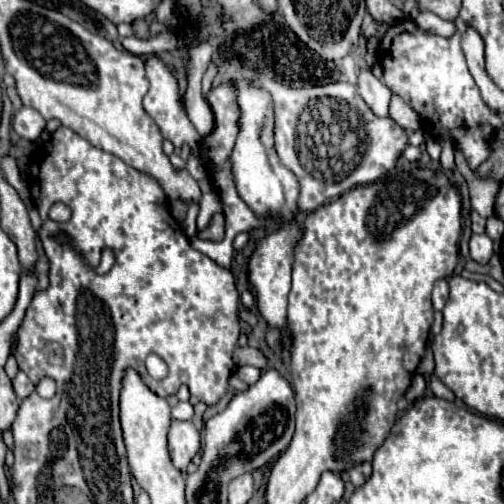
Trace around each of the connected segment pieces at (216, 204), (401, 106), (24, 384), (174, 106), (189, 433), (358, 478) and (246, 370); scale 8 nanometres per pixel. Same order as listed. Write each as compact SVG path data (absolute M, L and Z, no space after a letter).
M206 192L200 198L200 212L198 212L198 230L204 230L212 218L214 212L222 212L222 202L218 194Z
M394 96L392 102L390 102L390 118L402 126L404 130L408 130L408 134L416 132L420 128L420 120L418 120L418 114L404 104L404 100L400 96Z
M18 372L18 376L12 380L12 386L14 386L14 392L16 392L18 400L24 400L34 390L34 384L30 382L30 378L24 372Z
M150 56L146 60L146 76L150 80L150 90L144 96L144 110L154 118L154 122L158 124L164 138L168 138L174 146L182 146L186 142L186 144L190 144L192 154L198 154L200 152L200 134L196 134L196 128L184 114L184 104L182 104L176 72L158 56Z
M172 420L168 432L168 450L172 464L184 472L192 456L200 450L200 432L194 428L192 422Z
M362 462L362 464L352 466L352 468L348 470L348 476L350 476L350 480L352 480L354 486L362 486L364 480L370 476L370 472L372 472L372 466L370 466L368 462Z
M242 366L242 368L238 368L236 374L238 374L240 380L244 380L246 384L256 384L256 380L260 378L260 368L256 368L256 366Z

